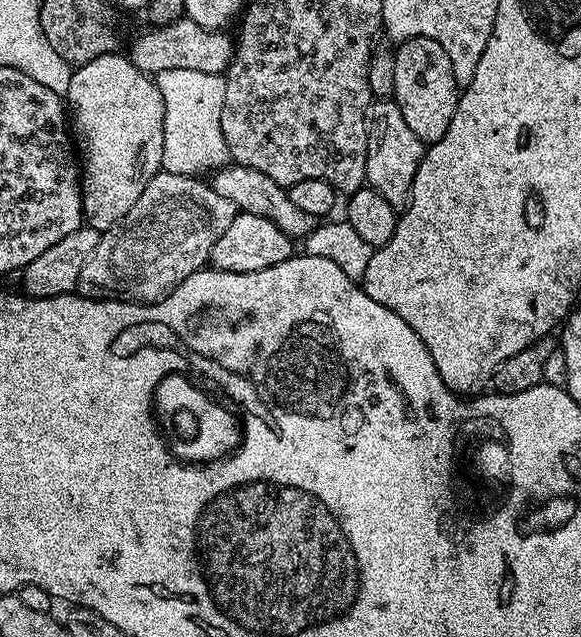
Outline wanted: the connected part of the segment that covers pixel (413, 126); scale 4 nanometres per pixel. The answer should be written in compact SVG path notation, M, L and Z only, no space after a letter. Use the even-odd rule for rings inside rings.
M412 38L403 40L393 49L396 62L396 86L392 99L400 106L400 114L404 114L404 122L416 138L429 146L435 144L440 138L444 138L444 130L454 117L454 111L458 105L460 89L452 62L448 54L444 54L444 46L432 38Z

